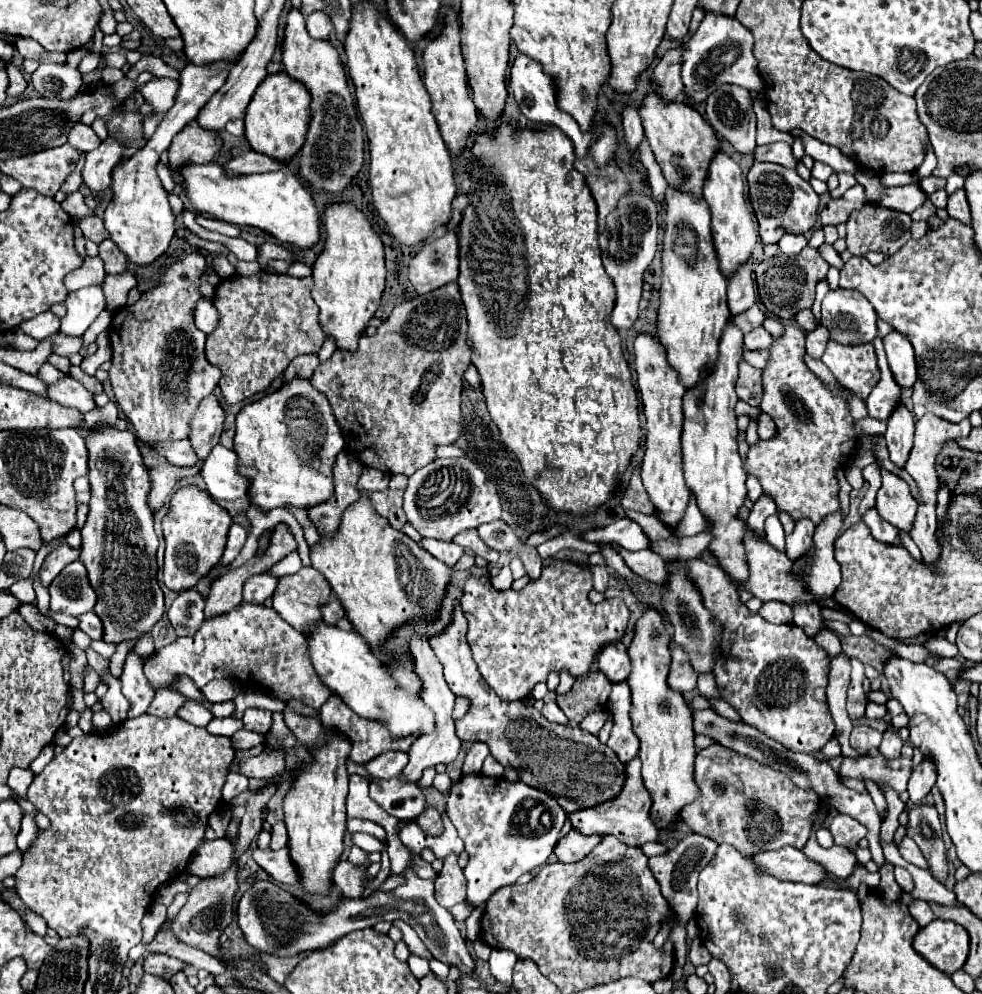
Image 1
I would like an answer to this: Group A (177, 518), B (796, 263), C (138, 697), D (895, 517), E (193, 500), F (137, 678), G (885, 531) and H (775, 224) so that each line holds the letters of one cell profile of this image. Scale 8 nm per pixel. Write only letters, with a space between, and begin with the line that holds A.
A E
B
C F
D
G
H

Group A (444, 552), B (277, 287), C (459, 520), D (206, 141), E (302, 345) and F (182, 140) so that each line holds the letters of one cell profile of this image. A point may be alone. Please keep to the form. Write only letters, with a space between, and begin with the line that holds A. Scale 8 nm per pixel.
A
B E
C
D F

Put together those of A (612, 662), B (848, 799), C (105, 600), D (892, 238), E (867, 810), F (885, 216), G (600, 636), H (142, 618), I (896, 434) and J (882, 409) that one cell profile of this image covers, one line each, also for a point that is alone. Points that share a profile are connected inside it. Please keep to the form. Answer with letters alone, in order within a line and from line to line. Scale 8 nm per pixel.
A
B E
C H
D F
G
I
J

